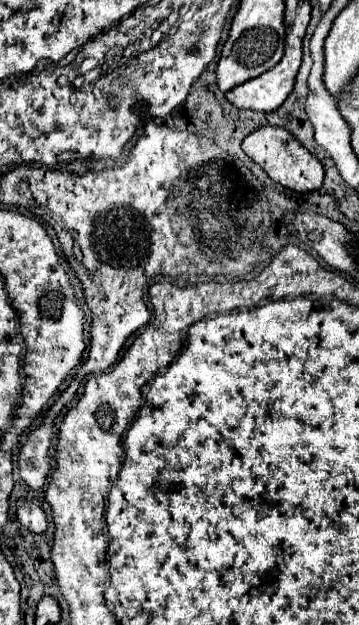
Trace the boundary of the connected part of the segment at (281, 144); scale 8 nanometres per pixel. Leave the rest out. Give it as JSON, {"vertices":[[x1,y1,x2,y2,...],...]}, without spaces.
{"vertices":[[263,126,255,132,251,132,245,140,243,140,243,150,245,154,257,162,273,182,291,188,295,192,313,192,317,188,321,188,323,184,323,166,321,162,305,148,299,144,299,140,289,134,283,128,275,128,275,126]]}

